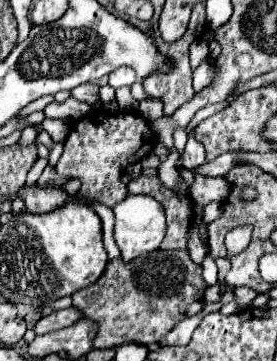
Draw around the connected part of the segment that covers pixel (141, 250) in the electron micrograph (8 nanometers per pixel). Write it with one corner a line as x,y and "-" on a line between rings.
128,194
116,208
116,226
114,226
114,238
116,244
122,252
122,260
132,260
136,256
144,256
152,250
156,250
160,246
160,242
164,240
166,234
166,216
164,216
164,208
158,200
154,200
152,196
144,196
144,194

